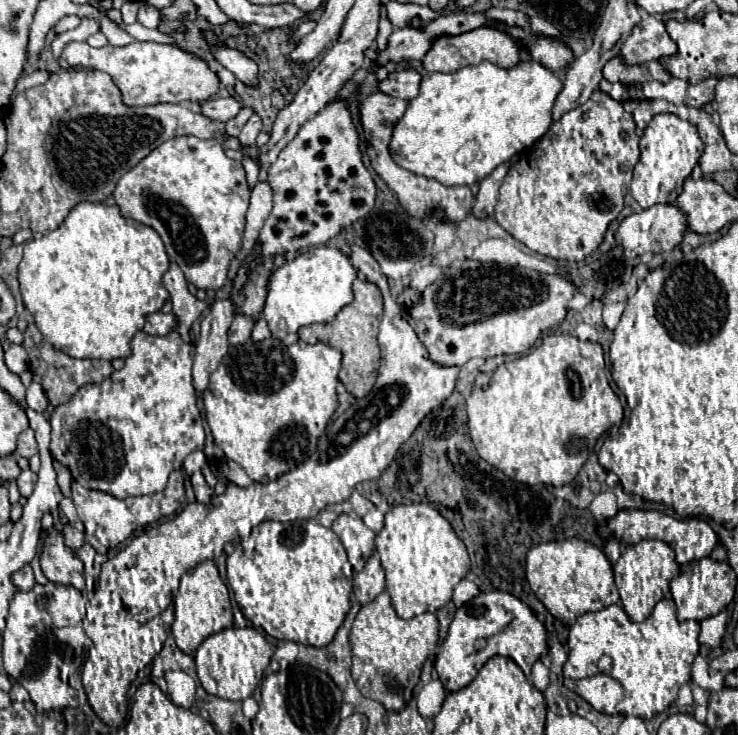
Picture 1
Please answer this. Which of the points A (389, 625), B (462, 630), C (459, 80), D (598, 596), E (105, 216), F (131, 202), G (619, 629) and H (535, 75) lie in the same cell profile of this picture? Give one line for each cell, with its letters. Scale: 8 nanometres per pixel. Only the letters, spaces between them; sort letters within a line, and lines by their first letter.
A
B
C H
D
E
F
G

